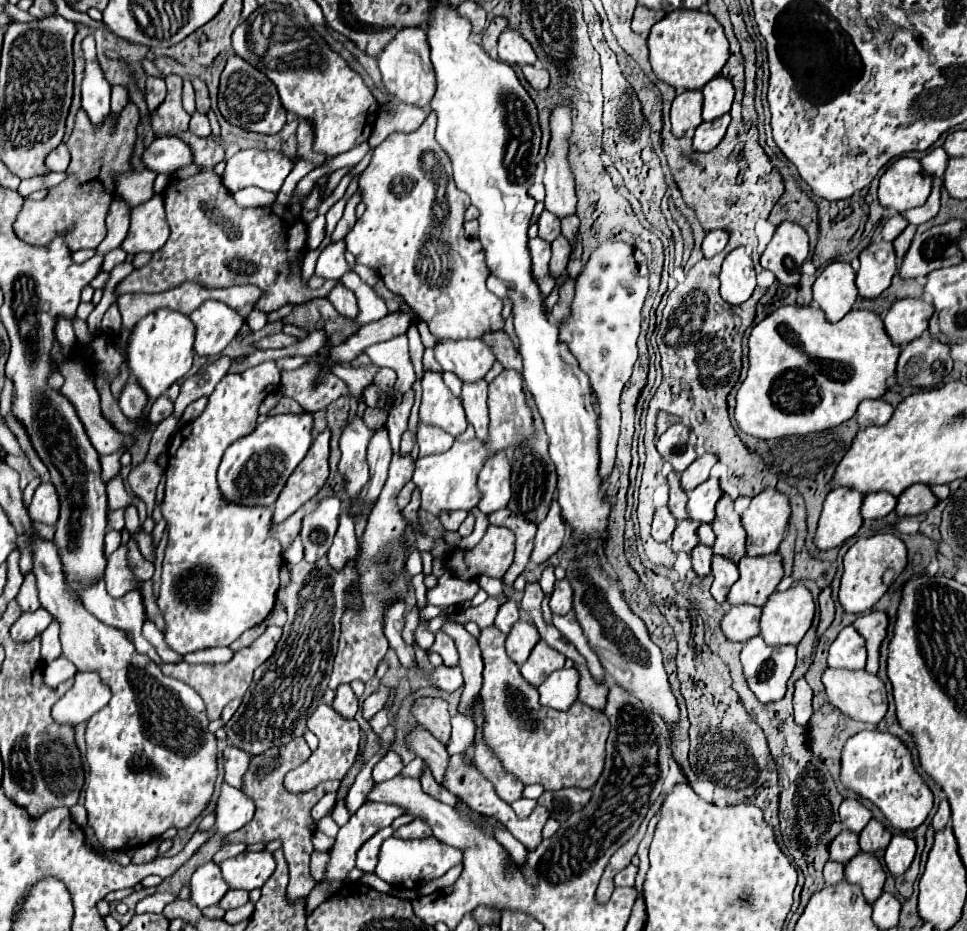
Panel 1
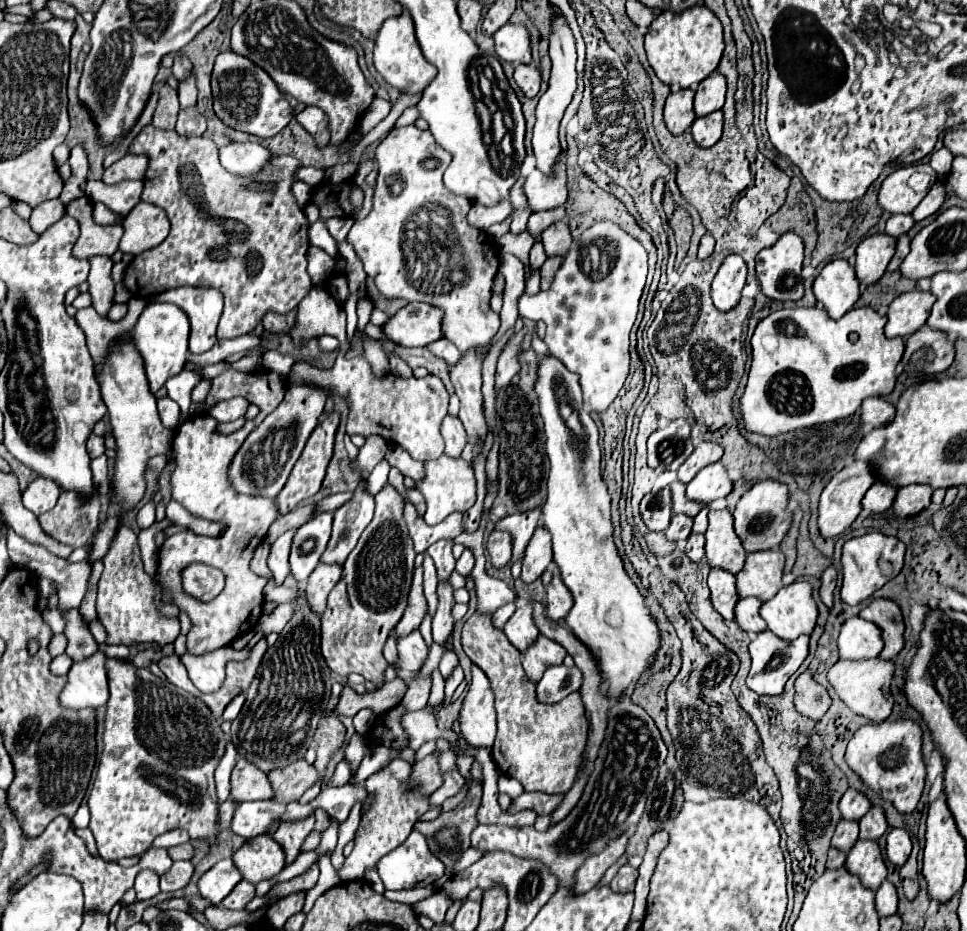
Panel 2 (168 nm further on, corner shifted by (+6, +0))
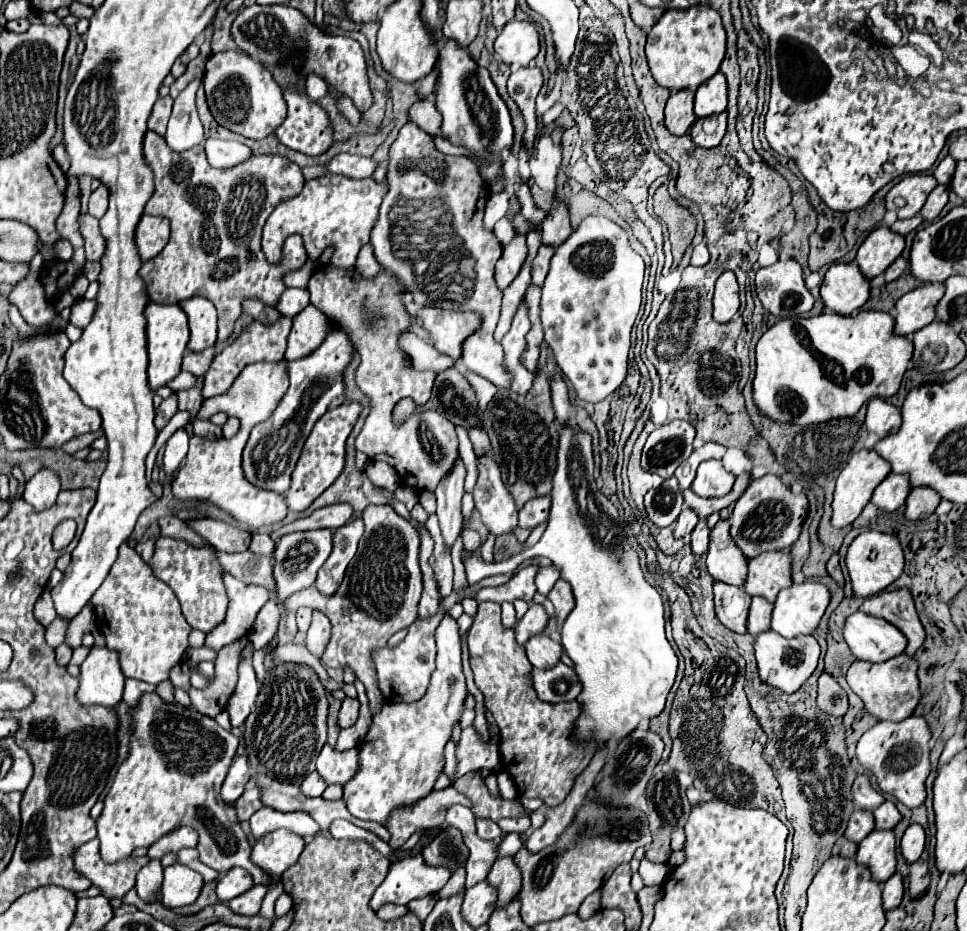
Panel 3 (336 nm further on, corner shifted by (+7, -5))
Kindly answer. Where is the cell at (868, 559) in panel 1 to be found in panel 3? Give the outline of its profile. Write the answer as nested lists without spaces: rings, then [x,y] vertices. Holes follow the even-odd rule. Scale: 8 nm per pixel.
[[[865,531],[855,537],[847,551],[847,569],[853,581],[853,591],[857,597],[871,597],[887,589],[899,575],[903,573],[903,549],[897,537],[879,533],[879,531]]]

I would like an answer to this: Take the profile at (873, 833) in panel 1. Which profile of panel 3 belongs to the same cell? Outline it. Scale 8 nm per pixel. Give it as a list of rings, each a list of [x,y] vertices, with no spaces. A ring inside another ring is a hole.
[[[893,801],[879,805],[873,811],[873,815],[875,815],[875,829],[893,829],[901,821],[901,813],[897,811]]]

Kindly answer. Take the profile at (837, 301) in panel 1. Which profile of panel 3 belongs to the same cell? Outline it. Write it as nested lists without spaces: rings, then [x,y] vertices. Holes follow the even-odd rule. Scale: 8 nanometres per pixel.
[[[837,263],[825,273],[821,285],[825,311],[849,315],[861,309],[869,299],[869,279],[859,271],[857,263]]]

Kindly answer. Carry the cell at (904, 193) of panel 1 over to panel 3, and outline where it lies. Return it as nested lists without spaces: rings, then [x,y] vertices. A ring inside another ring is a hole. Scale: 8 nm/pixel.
[[[907,175],[885,197],[887,209],[897,211],[899,219],[913,217],[925,205],[927,195],[937,187],[933,175]]]

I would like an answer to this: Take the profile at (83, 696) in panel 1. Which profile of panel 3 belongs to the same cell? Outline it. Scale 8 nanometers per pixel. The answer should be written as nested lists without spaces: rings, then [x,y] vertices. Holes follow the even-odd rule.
[[[91,647],[89,657],[81,665],[81,687],[77,693],[77,699],[85,705],[101,705],[101,707],[115,707],[121,697],[123,697],[123,687],[125,687],[125,675],[119,665],[119,655],[113,649],[107,647]]]

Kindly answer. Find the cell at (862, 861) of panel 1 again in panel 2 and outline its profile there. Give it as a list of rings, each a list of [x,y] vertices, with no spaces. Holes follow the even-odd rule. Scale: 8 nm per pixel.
[[[858,840],[848,852],[846,870],[858,876],[862,886],[876,892],[886,878],[886,864],[882,860],[878,844],[872,840]]]

